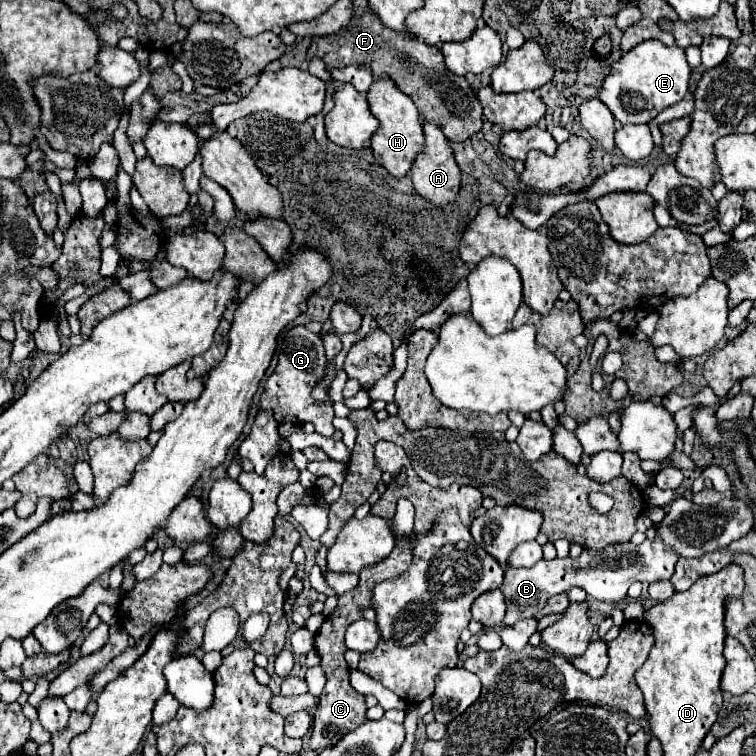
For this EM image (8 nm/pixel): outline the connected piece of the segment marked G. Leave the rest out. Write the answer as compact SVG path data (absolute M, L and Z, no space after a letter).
M295 326L287 330L279 344L279 362L275 372L267 378L265 390L261 394L261 408L271 410L277 422L303 424L313 422L315 430L323 436L333 436L333 406L317 406L311 400L311 388L325 376L325 348L323 340L307 330L305 326Z

